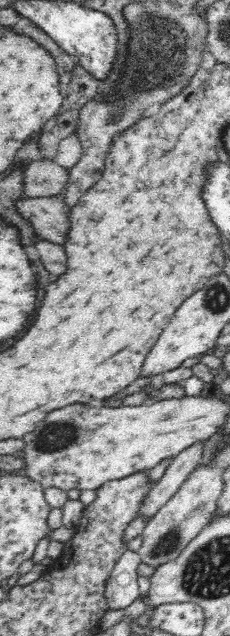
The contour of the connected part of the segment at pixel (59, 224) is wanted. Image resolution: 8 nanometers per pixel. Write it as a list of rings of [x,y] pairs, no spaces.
[[[60,194],[53,198],[20,198],[16,203],[22,218],[33,225],[38,239],[66,245],[70,233],[70,208]]]

